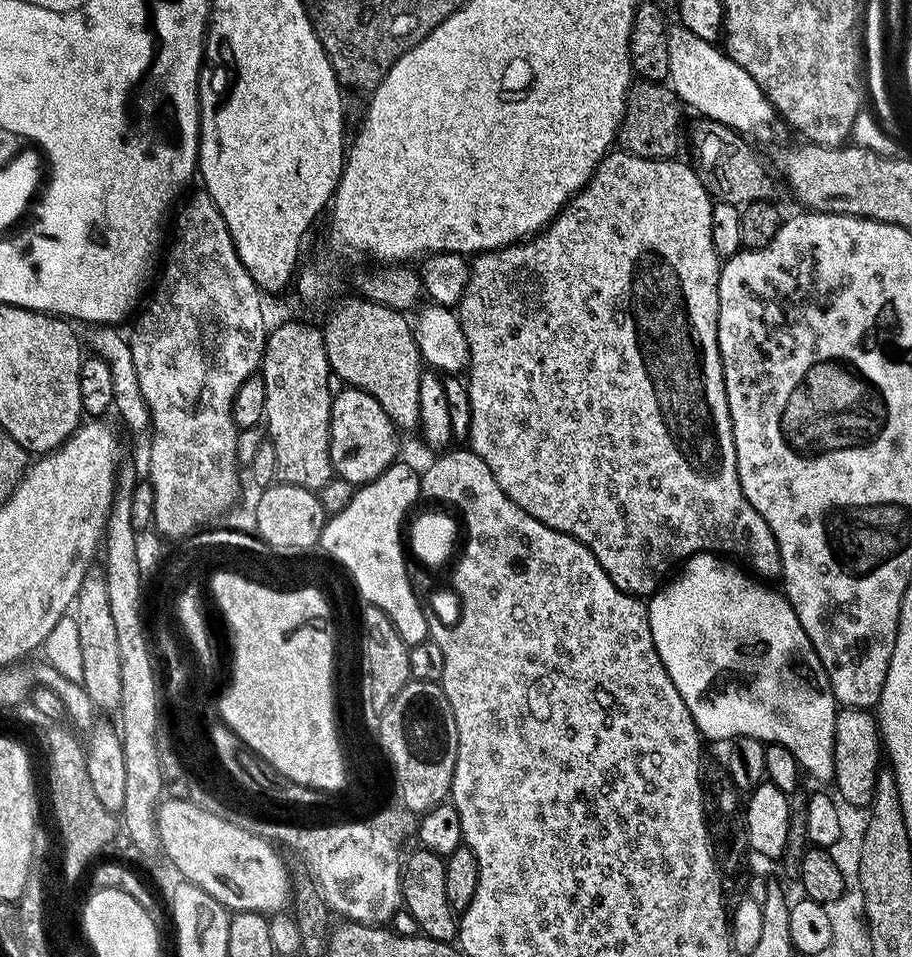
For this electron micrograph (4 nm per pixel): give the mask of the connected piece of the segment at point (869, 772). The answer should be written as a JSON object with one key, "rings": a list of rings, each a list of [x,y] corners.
{"rings":[[[841,707],[834,722],[834,774],[832,780],[840,791],[839,799],[867,809],[876,791],[876,779],[882,771],[882,737],[877,717],[866,708]]]}

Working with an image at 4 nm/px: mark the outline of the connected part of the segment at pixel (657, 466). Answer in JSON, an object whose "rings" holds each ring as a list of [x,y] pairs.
{"rings":[[[623,150],[609,151],[588,183],[560,209],[547,228],[507,248],[471,257],[466,290],[458,305],[462,334],[466,334],[468,343],[466,383],[470,394],[470,430],[467,443],[470,451],[490,466],[490,474],[494,474],[498,486],[502,486],[507,496],[522,506],[526,514],[585,544],[594,558],[598,558],[602,570],[606,570],[614,586],[641,598],[651,597],[665,583],[666,577],[673,571],[672,564],[679,565],[697,552],[733,552],[736,556],[744,556],[743,563],[757,577],[768,582],[782,573],[778,542],[770,526],[766,526],[766,518],[750,506],[738,482],[734,430],[730,422],[730,406],[726,402],[716,329],[722,258],[714,250],[714,242],[710,238],[710,214],[714,200],[695,167],[680,162],[676,158],[651,160],[629,156]]]}

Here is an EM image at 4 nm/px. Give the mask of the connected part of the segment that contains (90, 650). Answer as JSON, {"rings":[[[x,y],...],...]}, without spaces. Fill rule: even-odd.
{"rings":[[[94,564],[83,576],[74,605],[74,617],[82,649],[81,684],[99,711],[115,713],[121,702],[120,653],[110,609],[108,579],[101,565]]]}

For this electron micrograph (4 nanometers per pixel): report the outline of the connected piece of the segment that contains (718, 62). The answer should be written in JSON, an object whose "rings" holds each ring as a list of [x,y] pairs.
{"rings":[[[679,22],[669,25],[667,38],[668,80],[681,103],[691,111],[694,109],[697,115],[722,122],[741,134],[749,134],[748,132],[775,122],[775,108],[764,97],[761,87],[742,66],[730,59],[721,47],[706,42],[705,39],[686,30]]]}

